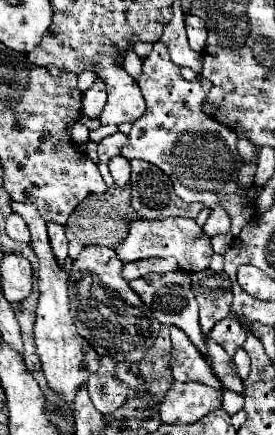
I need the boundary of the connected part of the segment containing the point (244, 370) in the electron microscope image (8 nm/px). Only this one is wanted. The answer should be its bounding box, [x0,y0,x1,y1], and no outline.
[233,349,249,379]

